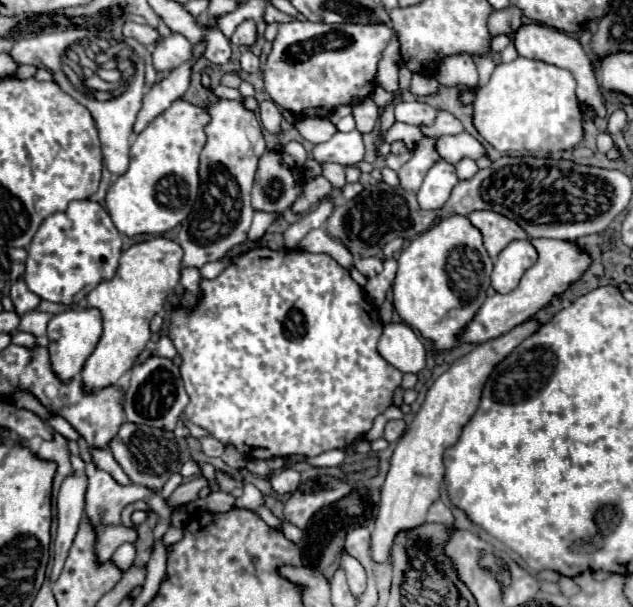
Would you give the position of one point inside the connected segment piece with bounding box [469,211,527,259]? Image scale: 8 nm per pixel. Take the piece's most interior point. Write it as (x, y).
(498, 231)

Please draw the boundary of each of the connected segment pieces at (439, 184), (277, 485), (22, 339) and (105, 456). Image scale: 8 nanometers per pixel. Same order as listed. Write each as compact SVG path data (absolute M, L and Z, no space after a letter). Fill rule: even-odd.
M447 161L435 163L429 169L429 173L427 173L427 177L417 193L419 207L425 211L443 207L451 195L451 189L457 185L457 181L459 179L457 179L455 167L451 163L447 163Z
M283 469L269 483L275 495L285 495L285 493L293 493L299 487L299 481L301 481L301 475L295 469Z
M13 333L13 343L21 347L29 347L29 349L37 347L37 339L31 333Z
M93 449L93 463L105 471L109 471L121 485L129 483L129 477L123 473L123 469L117 465L117 461L113 459L113 455L107 449Z

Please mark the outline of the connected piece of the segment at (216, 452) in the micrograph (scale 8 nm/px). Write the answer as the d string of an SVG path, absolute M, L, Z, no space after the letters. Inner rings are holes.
M201 437L199 443L201 443L201 451L203 451L207 457L221 457L223 445L221 445L217 439L213 439L213 437Z

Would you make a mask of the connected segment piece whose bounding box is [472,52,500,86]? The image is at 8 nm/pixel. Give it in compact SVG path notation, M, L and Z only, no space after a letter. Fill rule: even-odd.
M494 52L491 59L487 59L480 54L476 54L472 56L472 59L479 75L478 86L484 86L488 83L495 67L500 63L500 54Z

